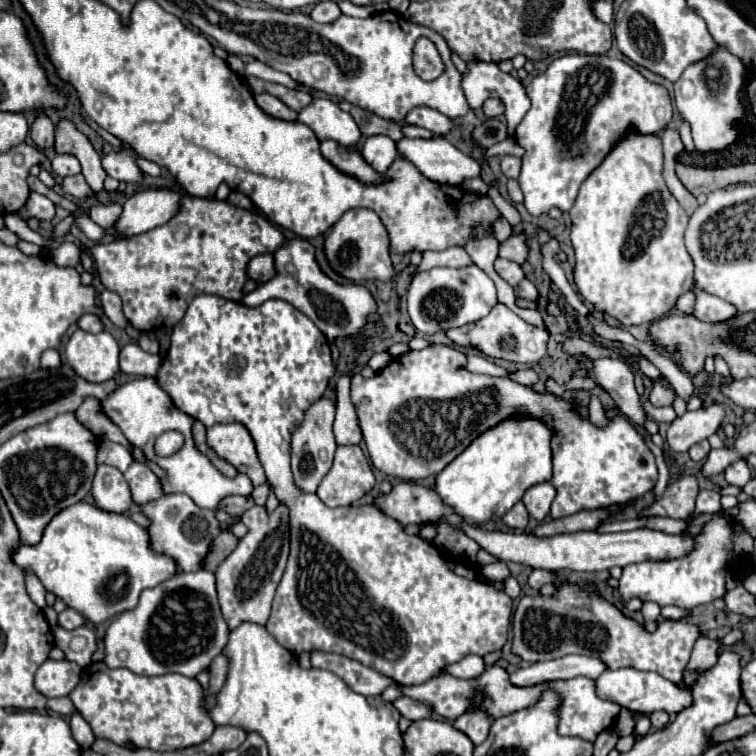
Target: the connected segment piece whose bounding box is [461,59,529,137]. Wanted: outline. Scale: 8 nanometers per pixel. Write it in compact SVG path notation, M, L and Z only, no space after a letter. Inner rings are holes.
M471 59L467 61L467 71L463 73L461 77L461 87L465 91L465 97L467 97L467 103L471 109L479 109L481 103L489 97L495 97L499 99L503 105L505 105L505 121L507 121L507 133L509 137L515 133L515 125L519 125L519 121L525 117L527 109L529 109L529 97L525 93L525 87L521 85L521 81L509 73L503 73L497 63L485 63L485 61L479 61L479 59Z

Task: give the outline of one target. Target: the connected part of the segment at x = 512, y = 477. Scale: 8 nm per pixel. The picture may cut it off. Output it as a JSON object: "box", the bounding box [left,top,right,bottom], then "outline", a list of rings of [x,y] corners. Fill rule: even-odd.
{"box":[433,417,551,527],"outline":[[[513,417],[479,435],[435,477],[433,489],[469,527],[481,527],[491,521],[491,515],[503,517],[529,487],[549,479],[551,431],[543,421]]]}

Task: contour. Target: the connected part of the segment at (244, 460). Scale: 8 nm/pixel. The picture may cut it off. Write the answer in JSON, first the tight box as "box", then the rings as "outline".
{"box":[207,423,269,505],"outline":[[[225,423],[225,425],[213,425],[207,431],[207,443],[217,451],[219,457],[229,461],[239,473],[245,473],[255,487],[251,493],[255,505],[263,505],[269,495],[269,485],[265,483],[265,471],[257,459],[255,443],[249,435],[249,431],[241,423]]]}

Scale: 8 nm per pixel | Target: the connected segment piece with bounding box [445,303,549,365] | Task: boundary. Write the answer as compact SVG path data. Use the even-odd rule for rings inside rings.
M501 303L495 305L487 317L483 317L479 321L473 321L471 325L449 329L445 335L455 345L473 345L489 357L499 357L499 359L513 361L513 363L523 363L523 365L537 363L545 355L547 339L549 339L549 333L545 329L539 329L539 327L533 327L533 325L525 323L519 315L515 315L511 309L507 309Z

